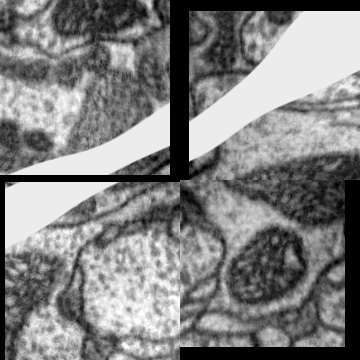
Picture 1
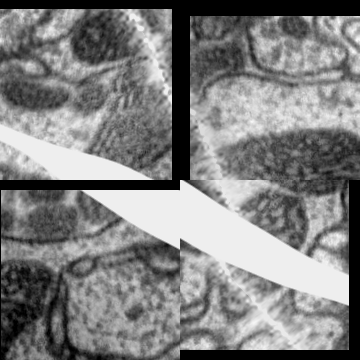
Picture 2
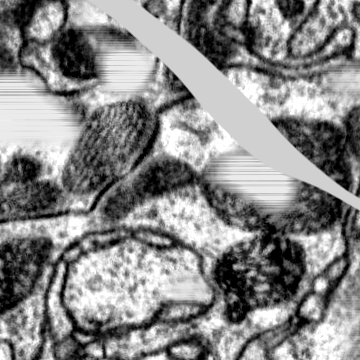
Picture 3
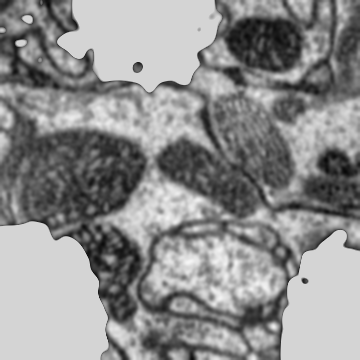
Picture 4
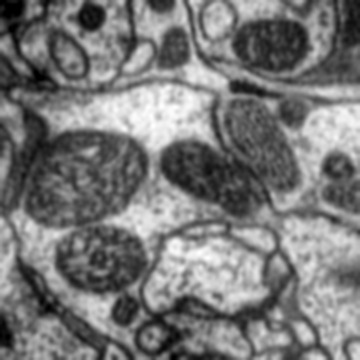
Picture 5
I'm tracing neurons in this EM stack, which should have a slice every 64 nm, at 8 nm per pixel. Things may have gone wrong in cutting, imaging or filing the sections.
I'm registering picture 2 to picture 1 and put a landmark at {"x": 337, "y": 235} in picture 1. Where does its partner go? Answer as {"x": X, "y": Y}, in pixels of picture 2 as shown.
{"x": 338, "y": 206}

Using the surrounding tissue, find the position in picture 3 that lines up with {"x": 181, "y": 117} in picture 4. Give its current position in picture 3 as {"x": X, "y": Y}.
{"x": 169, "y": 127}

